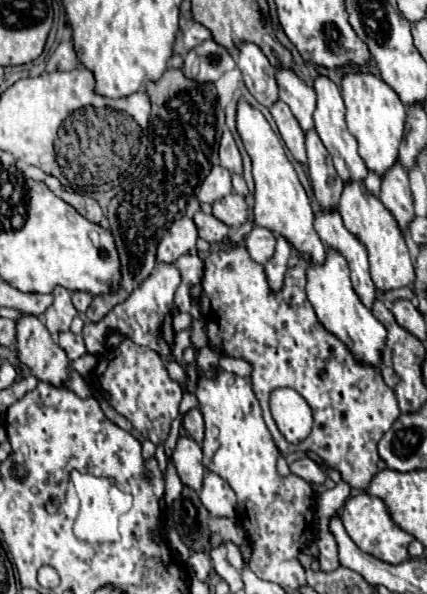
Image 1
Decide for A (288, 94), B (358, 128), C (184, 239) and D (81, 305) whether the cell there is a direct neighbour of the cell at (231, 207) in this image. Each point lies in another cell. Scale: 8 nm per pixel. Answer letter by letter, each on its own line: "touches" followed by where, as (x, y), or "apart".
A: apart
B: apart
C: apart
D: apart

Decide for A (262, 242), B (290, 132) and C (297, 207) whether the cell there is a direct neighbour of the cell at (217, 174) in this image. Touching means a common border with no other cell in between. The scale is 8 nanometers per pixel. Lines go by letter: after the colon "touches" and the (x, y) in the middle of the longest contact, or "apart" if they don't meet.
A: apart
B: apart
C: apart

